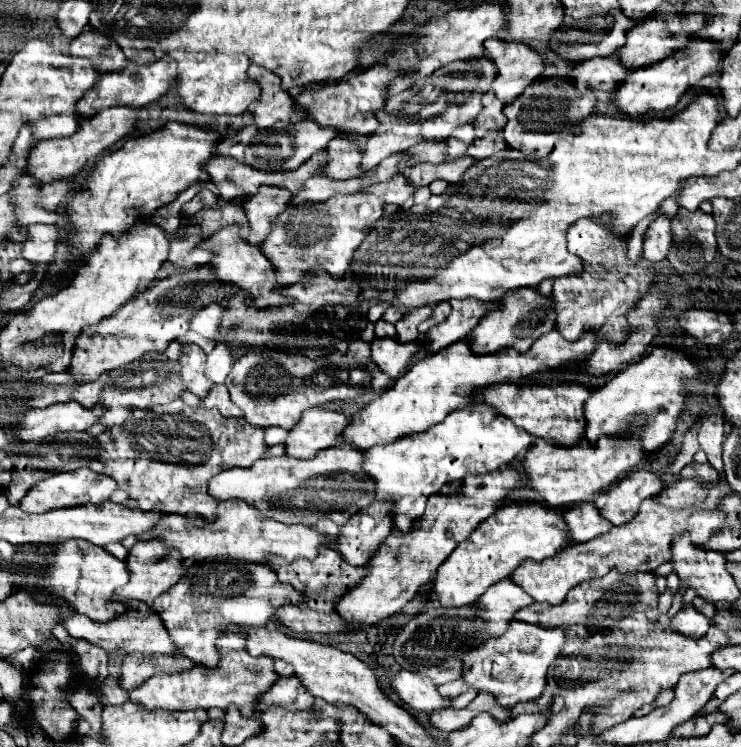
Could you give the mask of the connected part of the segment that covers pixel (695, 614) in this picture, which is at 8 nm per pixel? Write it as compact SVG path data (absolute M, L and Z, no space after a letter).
M682 607L678 615L670 621L670 629L680 635L690 635L692 639L700 639L706 635L710 627L710 619L704 617L694 607Z

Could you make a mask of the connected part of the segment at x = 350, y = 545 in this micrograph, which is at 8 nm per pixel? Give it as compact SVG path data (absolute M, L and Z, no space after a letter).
M374 501L374 515L356 513L350 517L346 525L342 525L338 533L336 551L350 565L366 565L380 543L392 531L392 515L388 515L392 507L388 503Z

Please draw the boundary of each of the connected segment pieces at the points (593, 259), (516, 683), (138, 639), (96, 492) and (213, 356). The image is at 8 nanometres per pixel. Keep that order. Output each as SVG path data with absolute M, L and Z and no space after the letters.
M592 219L576 221L566 231L566 239L568 239L568 251L574 253L576 257L580 257L584 271L582 271L582 276L568 275L554 280L554 289L550 293L552 307L556 313L554 327L560 331L560 335L566 341L576 341L586 331L598 333L602 339L606 339L610 343L626 341L630 333L624 323L624 315L638 299L628 297L636 291L624 291L624 287L642 287L642 291L638 291L640 295L650 287L650 279L642 281L642 277L648 275L646 263L642 261L642 265L638 269L632 267L626 257L628 241L618 239L602 223L592 221Z
M514 621L502 637L482 641L478 647L460 657L462 677L476 693L492 693L502 707L534 701L544 691L548 665L558 657L564 641L566 633L562 629L542 629Z
M120 597L120 603L128 603L128 611L124 615L116 615L116 619L112 621L92 621L86 619L84 615L74 613L70 619L64 621L64 629L68 631L70 637L74 639L84 639L90 645L98 645L102 647L106 653L112 651L126 651L126 653L144 653L144 655L154 655L154 653L172 653L174 645L170 641L170 635L166 631L166 627L162 625L162 621L158 619L158 615L150 613L148 605L142 601L130 601Z
M87 467L76 470L55 473L52 477L38 481L34 487L28 489L26 497L20 503L20 509L28 511L28 513L46 513L52 509L64 509L64 507L80 507L80 505L88 505L88 503L102 503L106 501L112 493L116 491L116 483L114 479L96 475Z
M216 345L212 349L212 353L208 355L208 361L206 361L206 369L204 373L208 375L208 379L212 383L224 383L230 369L234 365L234 359L232 359L232 351L226 347L226 345Z

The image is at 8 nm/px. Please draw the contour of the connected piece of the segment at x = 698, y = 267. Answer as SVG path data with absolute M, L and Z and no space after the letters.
M678 209L672 219L672 247L668 253L670 265L680 275L700 273L716 255L714 219L698 211Z

